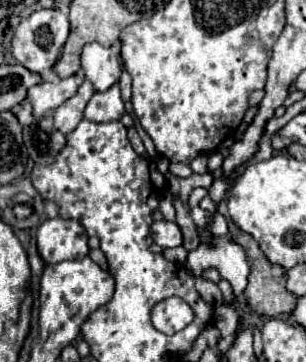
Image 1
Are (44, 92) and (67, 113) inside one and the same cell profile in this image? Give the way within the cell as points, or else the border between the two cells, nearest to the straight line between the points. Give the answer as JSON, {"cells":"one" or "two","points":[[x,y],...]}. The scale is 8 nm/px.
{"cells":"two","points":[[53,117],[54,112],[66,100],[75,96],[78,88],[87,79]]}

